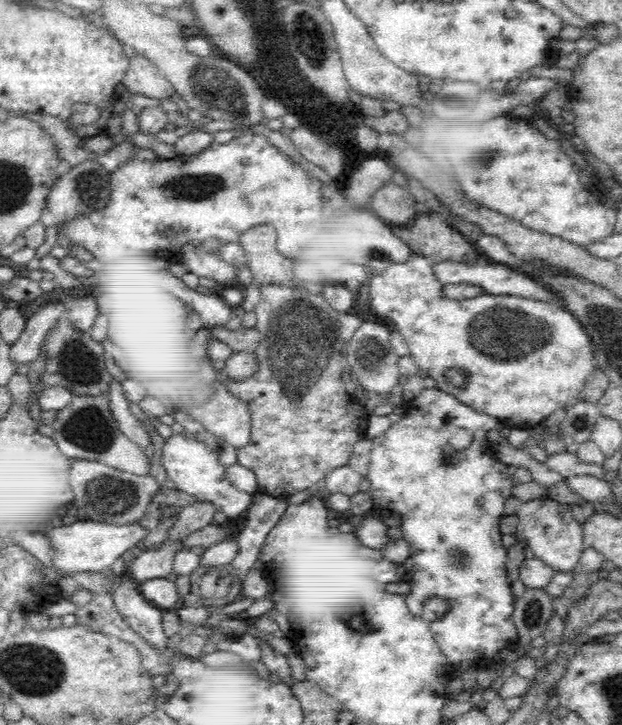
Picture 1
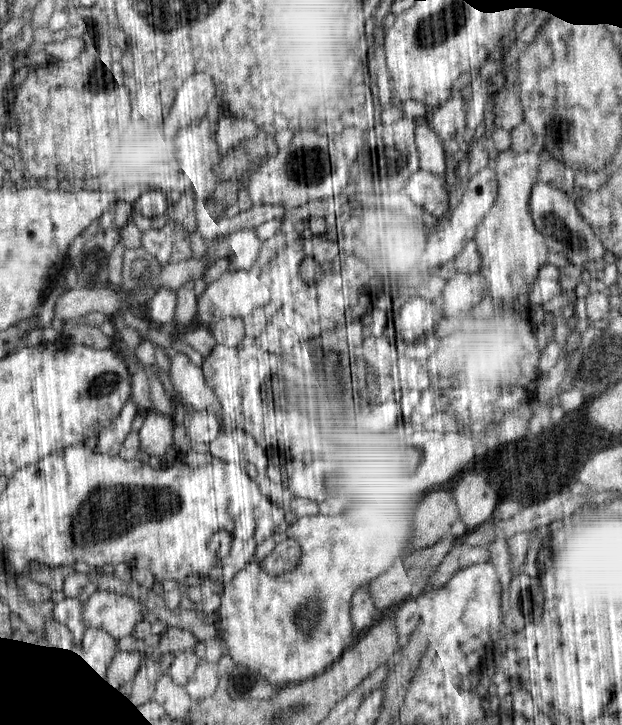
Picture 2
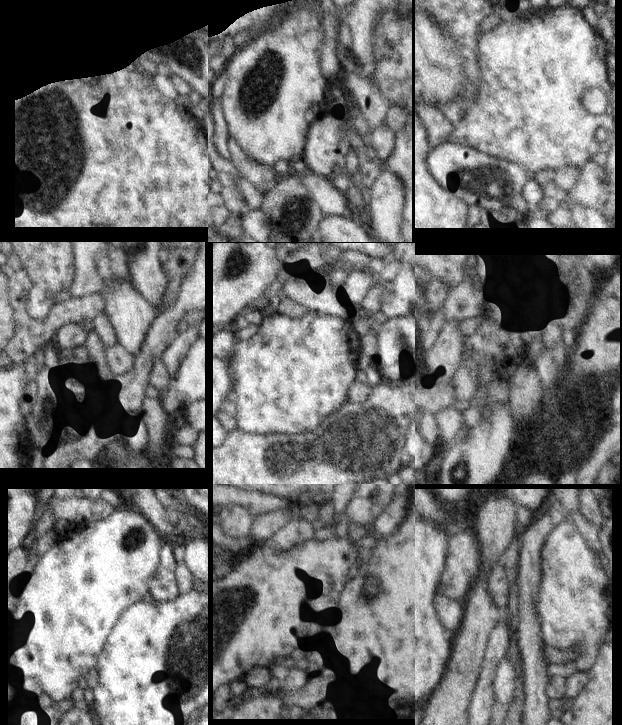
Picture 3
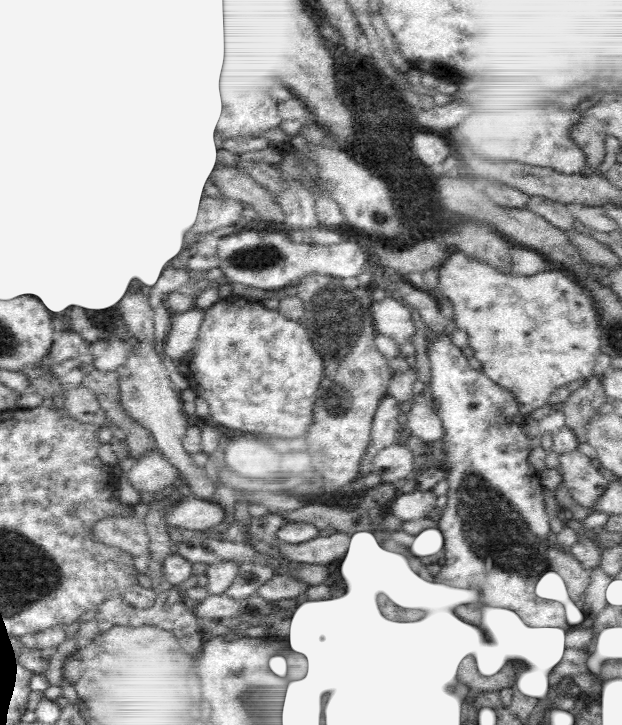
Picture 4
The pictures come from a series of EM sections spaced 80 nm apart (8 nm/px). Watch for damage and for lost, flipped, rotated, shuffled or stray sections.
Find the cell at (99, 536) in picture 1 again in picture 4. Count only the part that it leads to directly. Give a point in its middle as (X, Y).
(196, 514)

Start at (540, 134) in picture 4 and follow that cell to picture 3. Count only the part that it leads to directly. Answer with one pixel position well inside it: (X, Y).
(575, 596)

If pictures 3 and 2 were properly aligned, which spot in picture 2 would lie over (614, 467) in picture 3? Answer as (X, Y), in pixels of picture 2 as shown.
(555, 526)

